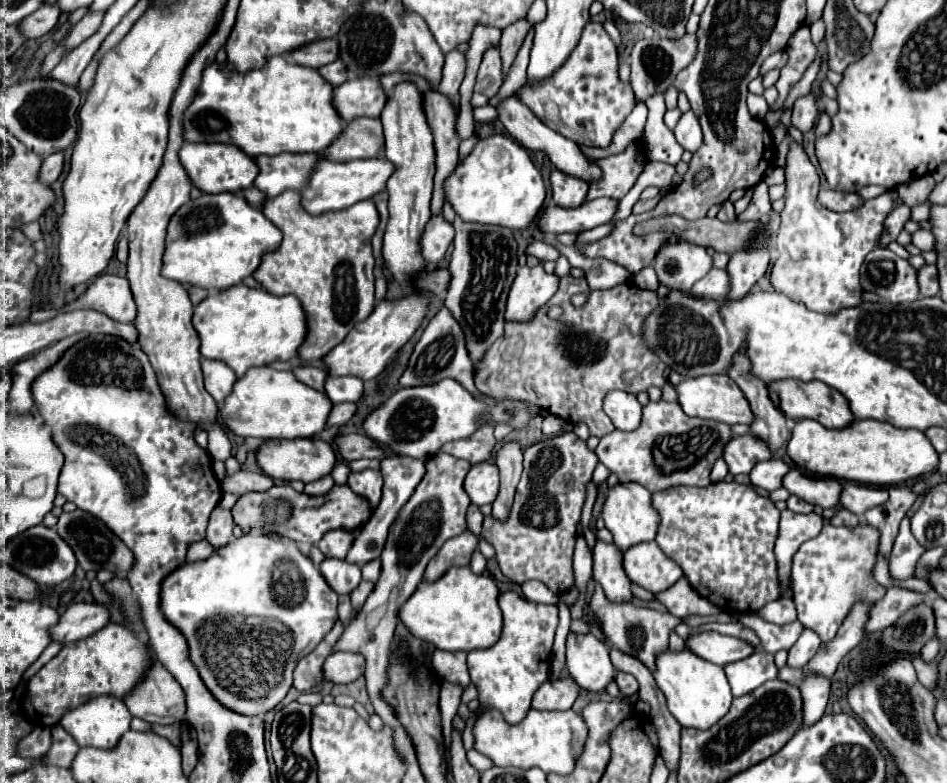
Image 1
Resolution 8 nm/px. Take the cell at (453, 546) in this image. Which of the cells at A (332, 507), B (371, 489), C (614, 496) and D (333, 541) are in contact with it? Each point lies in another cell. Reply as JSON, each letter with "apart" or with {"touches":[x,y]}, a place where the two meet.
{"A":"apart","B":"apart","C":"apart","D":"apart"}

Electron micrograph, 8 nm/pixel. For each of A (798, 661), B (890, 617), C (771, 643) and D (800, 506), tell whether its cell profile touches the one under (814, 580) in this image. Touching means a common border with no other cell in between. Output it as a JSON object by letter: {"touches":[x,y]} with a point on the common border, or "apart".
{"A":{"touches":[815,633]},"B":{"touches":[881,598]},"C":{"touches":[801,623]},"D":"apart"}

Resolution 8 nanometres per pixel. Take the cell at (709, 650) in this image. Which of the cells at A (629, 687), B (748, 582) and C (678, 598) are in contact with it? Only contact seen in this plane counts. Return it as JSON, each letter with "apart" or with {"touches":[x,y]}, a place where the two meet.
{"A":"apart","B":"apart","C":"apart"}

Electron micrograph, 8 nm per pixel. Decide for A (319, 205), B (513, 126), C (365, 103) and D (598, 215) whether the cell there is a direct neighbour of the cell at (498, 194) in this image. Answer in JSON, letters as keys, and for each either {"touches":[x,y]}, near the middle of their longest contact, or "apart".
{"A":"apart","B":{"touches":[517,141]},"C":"apart","D":{"touches":[537,216]}}

